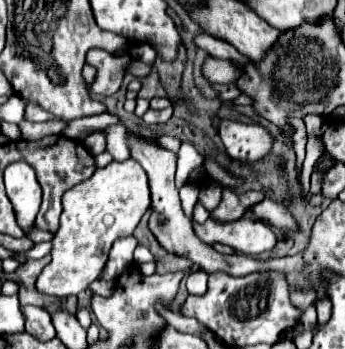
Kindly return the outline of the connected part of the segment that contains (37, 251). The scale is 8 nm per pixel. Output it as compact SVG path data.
M34 243L32 249L20 251L20 255L26 257L26 259L40 259L40 257L44 257L48 253L50 253L50 243Z

